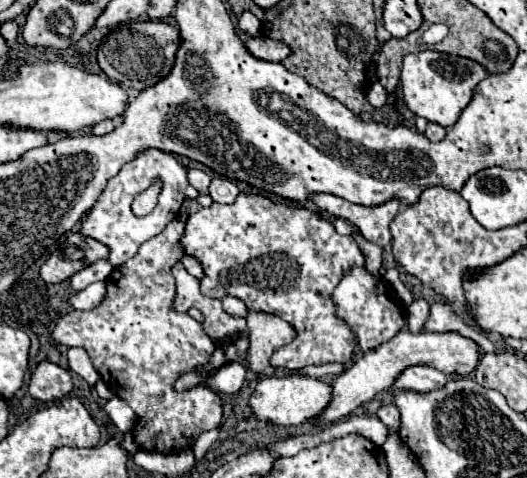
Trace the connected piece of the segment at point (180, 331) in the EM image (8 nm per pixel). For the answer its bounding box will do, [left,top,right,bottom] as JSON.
[54,217,222,455]

